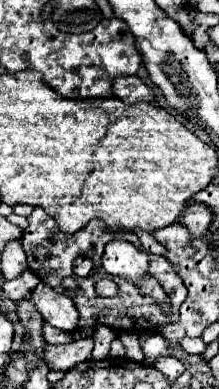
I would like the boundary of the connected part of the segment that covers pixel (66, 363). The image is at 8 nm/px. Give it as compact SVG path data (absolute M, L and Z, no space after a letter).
M83 337L67 345L45 345L45 361L51 369L67 371L81 361L91 359L93 337Z

